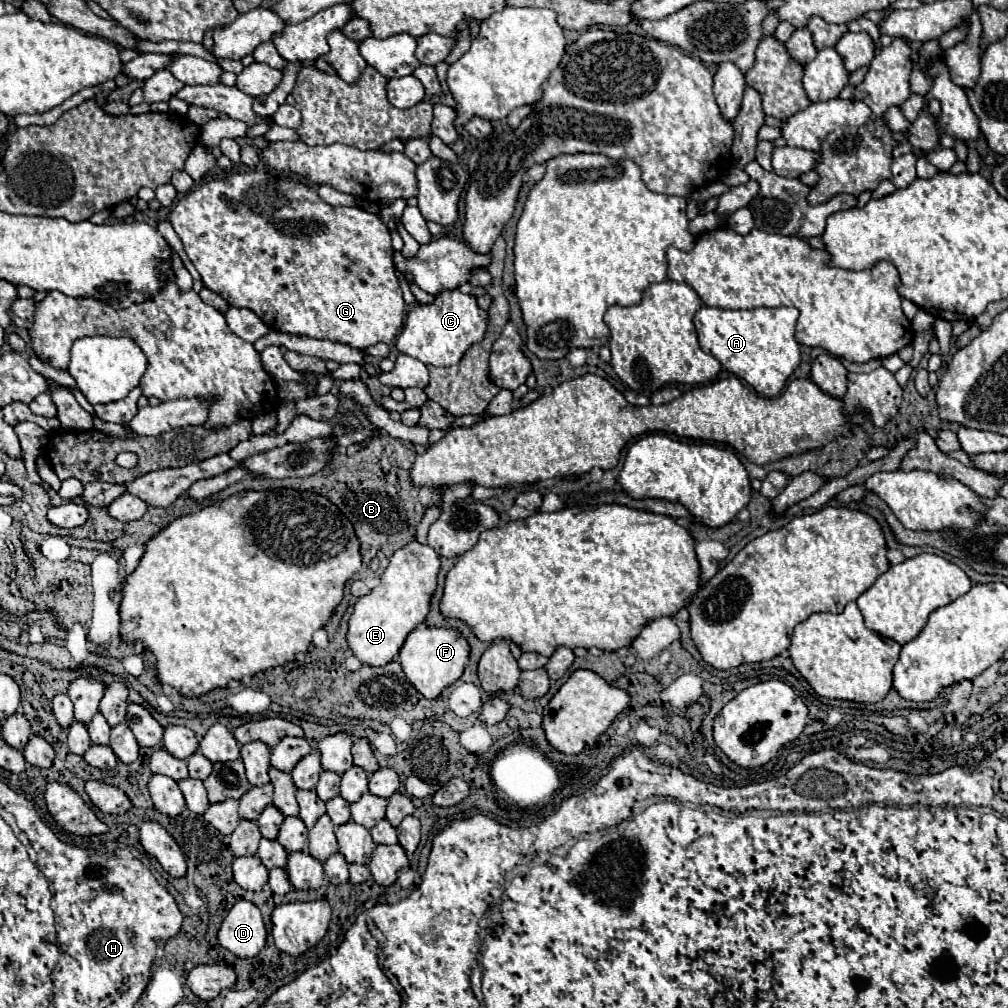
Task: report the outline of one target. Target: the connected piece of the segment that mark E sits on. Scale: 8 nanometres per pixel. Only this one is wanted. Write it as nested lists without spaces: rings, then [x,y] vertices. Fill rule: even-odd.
[[[416,540],[408,542],[404,548],[396,550],[388,568],[382,574],[380,586],[376,586],[370,594],[358,598],[354,604],[354,612],[348,620],[346,642],[352,654],[366,666],[384,666],[392,662],[406,636],[424,622],[428,614],[428,602],[432,592],[436,590],[436,576],[440,570],[438,554]]]

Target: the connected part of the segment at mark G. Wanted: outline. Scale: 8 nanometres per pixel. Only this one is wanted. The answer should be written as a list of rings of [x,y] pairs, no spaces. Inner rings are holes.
[[[252,170],[252,172],[244,172],[244,174],[232,174],[224,180],[212,180],[202,184],[200,188],[188,192],[186,196],[182,196],[176,206],[170,212],[170,224],[174,226],[176,234],[182,240],[184,252],[188,254],[190,262],[196,266],[196,270],[202,276],[202,282],[206,288],[210,288],[212,292],[220,294],[230,306],[238,306],[238,308],[248,308],[252,312],[256,312],[262,320],[266,320],[264,324],[268,328],[280,330],[280,332],[288,332],[288,334],[298,334],[298,336],[308,336],[308,338],[322,338],[322,340],[332,340],[332,342],[340,342],[358,350],[364,350],[372,344],[378,342],[386,342],[390,344],[402,324],[404,324],[404,312],[406,312],[406,304],[402,300],[402,290],[396,278],[396,270],[394,270],[394,248],[392,248],[392,240],[390,240],[390,230],[380,222],[380,218],[376,214],[368,214],[358,206],[330,206],[326,202],[320,200],[320,196],[316,194],[316,190],[312,190],[310,186],[302,184],[302,182],[294,182],[290,178],[276,178],[270,172],[260,172],[260,170]]]

